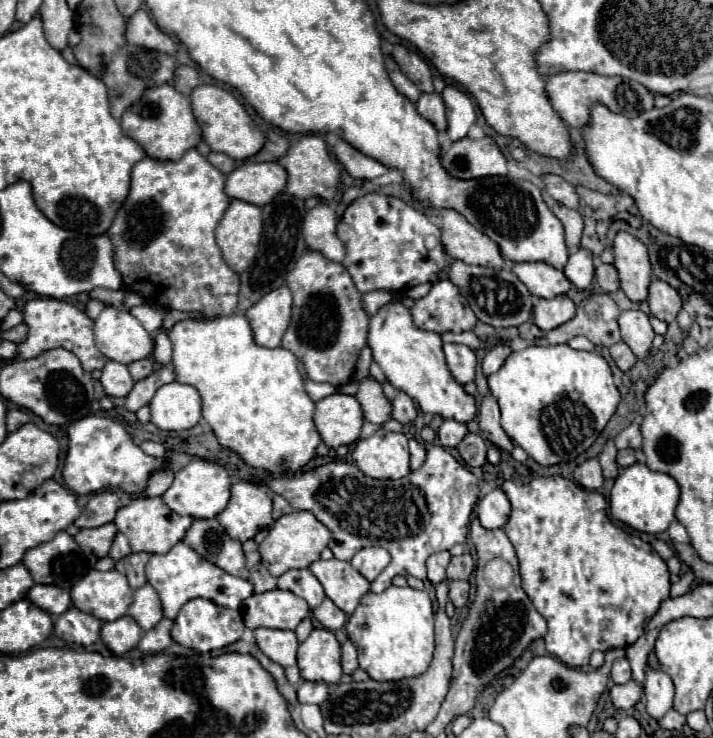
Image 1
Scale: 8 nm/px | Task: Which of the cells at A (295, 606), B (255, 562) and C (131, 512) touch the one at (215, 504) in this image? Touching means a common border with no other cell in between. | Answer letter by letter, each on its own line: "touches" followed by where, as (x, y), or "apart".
A: apart
B: apart
C: touches (175, 511)

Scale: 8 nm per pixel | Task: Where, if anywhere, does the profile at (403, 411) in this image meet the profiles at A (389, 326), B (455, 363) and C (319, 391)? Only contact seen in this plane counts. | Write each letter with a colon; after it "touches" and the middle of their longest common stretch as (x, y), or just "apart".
A: touches (412, 399)
B: apart
C: apart

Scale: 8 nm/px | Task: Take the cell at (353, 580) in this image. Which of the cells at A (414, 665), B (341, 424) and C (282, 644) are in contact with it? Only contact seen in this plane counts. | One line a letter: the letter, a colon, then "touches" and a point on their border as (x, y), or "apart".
A: touches (359, 602)
B: apart
C: apart

